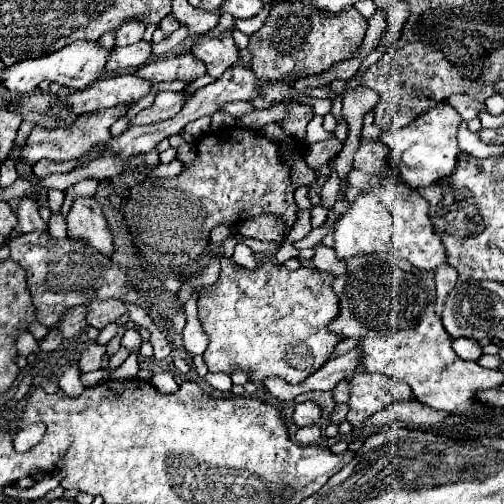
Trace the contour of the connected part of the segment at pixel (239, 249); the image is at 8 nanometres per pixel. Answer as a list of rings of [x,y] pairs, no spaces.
[[[239,242],[239,244],[235,246],[233,258],[235,258],[237,264],[243,264],[243,266],[247,266],[247,268],[255,268],[255,264],[257,264],[253,250],[251,250],[245,242]]]

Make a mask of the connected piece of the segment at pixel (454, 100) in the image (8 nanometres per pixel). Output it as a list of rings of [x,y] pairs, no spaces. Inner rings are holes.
[[[463,94],[449,96],[449,100],[443,100],[441,104],[455,108],[455,110],[459,112],[459,116],[461,116],[465,122],[469,122],[469,120],[477,118],[477,114],[485,108],[485,104],[481,104],[481,102],[477,102],[477,100],[469,98],[469,96],[463,96]]]

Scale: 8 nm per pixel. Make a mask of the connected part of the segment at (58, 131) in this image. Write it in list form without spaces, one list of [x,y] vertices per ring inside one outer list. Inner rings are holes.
[[[121,104],[121,106],[113,106],[113,108],[107,108],[107,110],[99,110],[95,116],[89,116],[81,122],[77,122],[73,128],[65,128],[63,124],[57,124],[55,130],[47,130],[43,126],[35,126],[31,136],[27,138],[27,144],[23,146],[21,150],[21,160],[27,162],[29,166],[33,166],[37,160],[53,160],[53,162],[65,162],[65,160],[75,160],[75,158],[81,158],[85,154],[89,154],[93,148],[97,146],[103,146],[111,140],[111,124],[121,118],[125,112],[127,112],[127,104]]]

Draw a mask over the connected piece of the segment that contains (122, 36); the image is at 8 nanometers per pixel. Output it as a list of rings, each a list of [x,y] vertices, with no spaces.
[[[129,20],[129,24],[123,24],[123,26],[117,30],[115,46],[133,44],[133,42],[137,42],[137,40],[143,38],[143,32],[145,32],[145,24],[137,24],[137,20]]]

